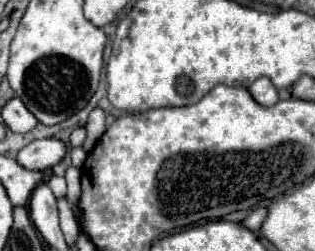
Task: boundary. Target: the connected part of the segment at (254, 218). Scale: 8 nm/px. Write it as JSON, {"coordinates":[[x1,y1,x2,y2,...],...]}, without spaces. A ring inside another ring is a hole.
{"coordinates":[[254,208,254,210,242,220,242,224,244,224,248,230,258,232,260,224,264,222,264,218,266,218,266,208]]}

